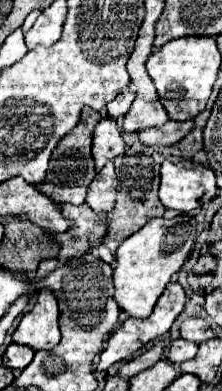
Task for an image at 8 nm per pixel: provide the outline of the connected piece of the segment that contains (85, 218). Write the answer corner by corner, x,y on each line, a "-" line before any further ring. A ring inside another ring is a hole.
63,204
61,210
65,218
73,220
71,230
55,236
55,240
61,244
61,250
59,250
61,260
69,260
73,256
85,254
93,244
103,240
105,228
107,228
105,214
93,212
87,204
81,204
81,206

